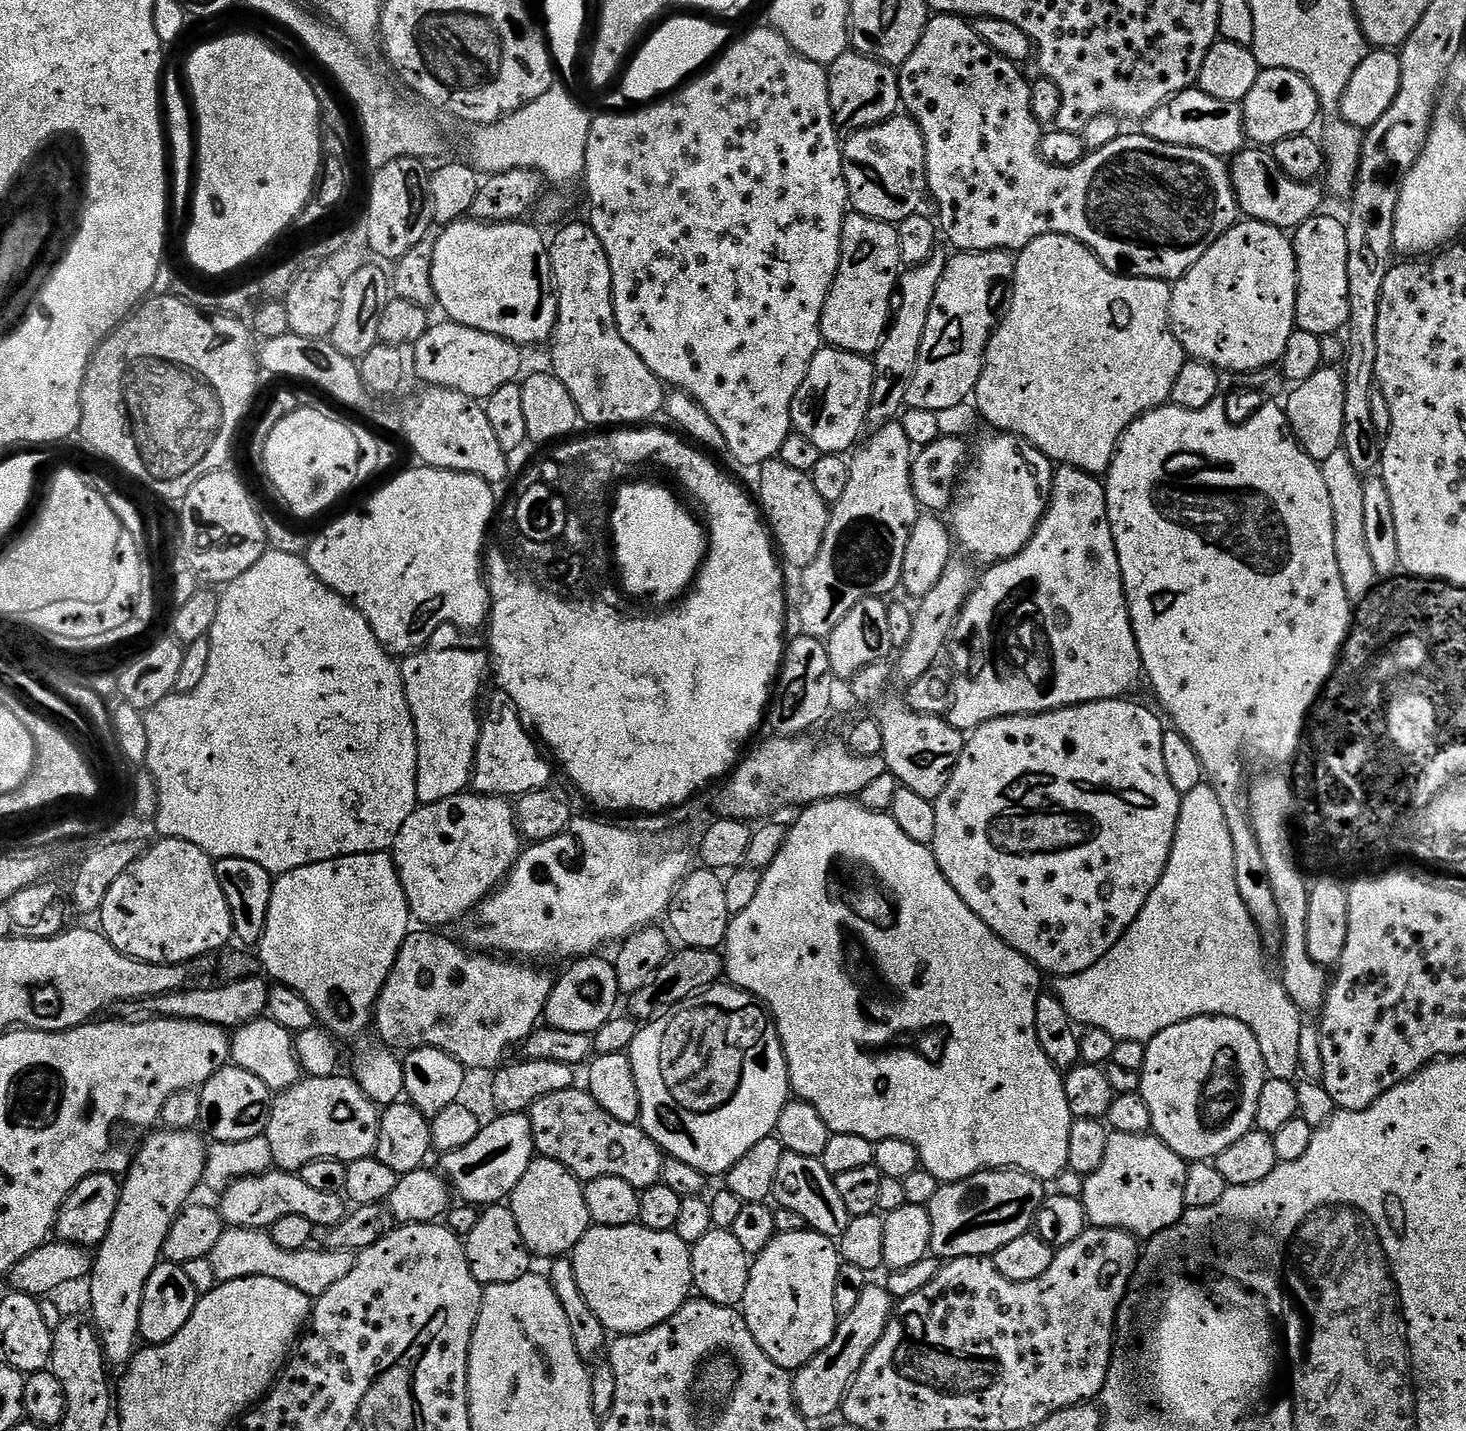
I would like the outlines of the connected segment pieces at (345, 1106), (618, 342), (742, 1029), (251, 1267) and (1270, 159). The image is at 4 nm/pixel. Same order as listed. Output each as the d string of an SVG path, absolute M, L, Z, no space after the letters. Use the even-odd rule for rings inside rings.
M344 1075L301 1078L273 1099L266 1135L273 1154L272 1163L279 1171L299 1173L300 1169L305 1168L310 1162L322 1158L340 1160L348 1165L350 1162L361 1160L375 1153L380 1133L381 1113L377 1105L372 1103L371 1098L361 1090L355 1079L351 1075Z
M565 223L560 226L565 228L558 229L556 237L551 237L548 245L552 278L558 285L558 318L550 341L551 371L560 379L562 386L570 390L570 398L574 398L581 421L589 420L592 424L600 424L596 426L640 426L651 421L648 420L651 416L661 415L666 388L646 366L646 362L642 362L642 358L634 354L634 350L630 350L630 346L617 330L610 262L606 258L606 250L602 250L602 242L598 242L598 234L594 234L591 223L583 223Z
M727 982L692 996L665 1016L647 1021L627 1050L640 1099L639 1127L660 1151L709 1178L723 1177L762 1138L773 1135L792 1092L780 1035L765 1005Z
M225 1227L222 1238L218 1238L214 1250L206 1257L206 1264L212 1267L213 1274L217 1276L215 1279L220 1282L251 1276L278 1278L278 1282L286 1282L286 1286L294 1286L294 1290L302 1290L302 1294L315 1298L326 1294L334 1282L346 1278L346 1274L354 1270L357 1257L355 1251L316 1247L282 1250L274 1242L271 1231L263 1228Z
M1248 146L1237 152L1230 160L1232 185L1236 188L1236 197L1240 202L1240 211L1247 219L1261 220L1273 224L1276 228L1295 230L1301 224L1317 215L1324 204L1326 192L1316 182L1301 182L1290 178L1278 166L1275 155L1260 146Z

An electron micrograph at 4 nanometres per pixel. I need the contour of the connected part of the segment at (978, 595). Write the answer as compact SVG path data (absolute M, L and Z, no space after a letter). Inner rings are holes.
M1060 466L1055 469L1052 478L1052 499L1047 512L1036 527L1030 542L1008 560L999 561L987 569L984 577L975 581L968 593L968 600L960 609L960 617L950 637L952 661L950 667L954 673L952 694L954 697L954 723L961 732L971 733L973 728L996 720L1000 716L1030 716L1034 712L1053 712L1056 708L1069 708L1075 704L1089 704L1099 700L1119 700L1127 697L1128 692L1139 680L1142 680L1144 664L1140 660L1138 642L1134 638L1132 619L1128 613L1128 599L1122 582L1122 566L1118 562L1118 550L1114 546L1114 534L1108 517L1106 488L1097 477L1077 468Z

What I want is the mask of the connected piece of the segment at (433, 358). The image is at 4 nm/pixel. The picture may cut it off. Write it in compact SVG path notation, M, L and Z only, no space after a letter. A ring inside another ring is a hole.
M451 322L433 323L426 334L414 345L410 360L414 372L424 379L423 383L435 388L456 389L478 401L487 400L498 386L506 386L519 381L520 367L524 360L520 357L521 345L503 340L501 336L486 334L470 326Z

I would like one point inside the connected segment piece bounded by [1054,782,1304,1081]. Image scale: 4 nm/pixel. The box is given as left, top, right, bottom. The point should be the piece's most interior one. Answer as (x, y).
(1194, 950)

